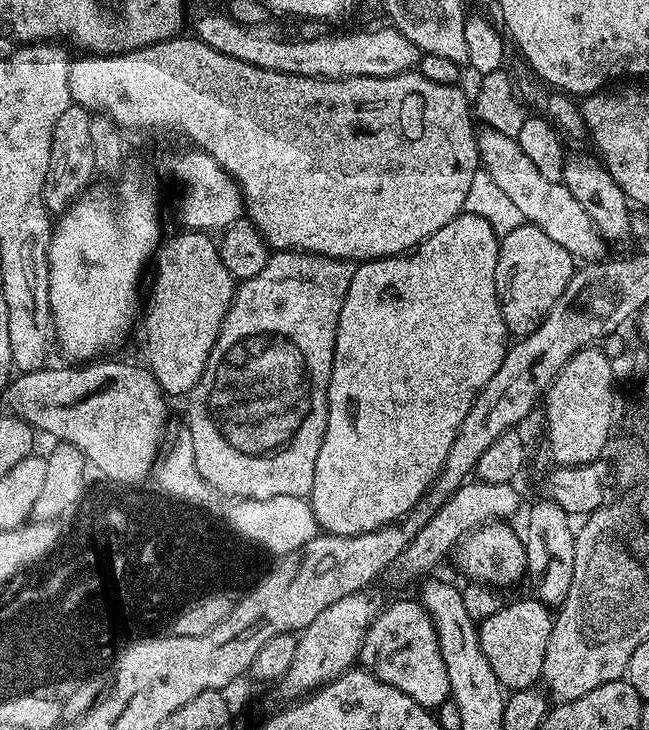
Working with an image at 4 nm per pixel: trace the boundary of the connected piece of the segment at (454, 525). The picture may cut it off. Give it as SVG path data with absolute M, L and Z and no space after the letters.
M465 482L453 496L436 511L434 518L414 534L406 550L394 561L390 569L390 577L396 584L402 584L412 578L425 577L431 568L444 560L444 555L451 553L462 539L469 533L489 524L492 521L507 521L520 508L520 492L515 483L481 484Z

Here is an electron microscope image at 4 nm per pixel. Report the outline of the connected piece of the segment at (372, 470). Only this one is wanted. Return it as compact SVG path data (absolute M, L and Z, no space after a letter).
M463 211L450 222L446 222L442 230L430 234L430 238L426 238L411 252L356 264L350 278L350 290L346 290L346 302L342 302L342 314L338 318L334 362L328 387L326 434L322 438L322 450L318 450L318 462L314 462L314 486L310 503L317 525L325 533L333 536L353 536L378 530L395 520L401 520L428 493L428 488L438 478L446 456L450 454L450 446L454 446L454 438L458 434L458 426L462 426L462 418L470 414L474 398L502 366L510 347L510 333L502 318L500 299L496 293L500 241L501 237L496 235L486 218L478 218L478 214Z

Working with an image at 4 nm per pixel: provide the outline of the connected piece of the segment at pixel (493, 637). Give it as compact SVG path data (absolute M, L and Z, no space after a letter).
M529 598L529 600L516 600L513 604L505 603L496 613L478 624L480 629L480 641L482 642L482 654L490 661L490 667L494 674L498 674L498 682L505 690L533 687L542 677L542 662L546 662L546 646L550 642L550 630L554 612L549 605L541 600Z

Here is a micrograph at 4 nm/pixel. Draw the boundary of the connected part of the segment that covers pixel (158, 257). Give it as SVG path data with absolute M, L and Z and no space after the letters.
M180 230L173 240L165 239L154 257L155 264L156 277L152 280L152 293L146 296L148 313L144 316L144 344L148 347L146 364L165 394L184 398L198 378L202 378L202 370L206 370L210 350L214 350L214 342L222 330L222 322L236 296L238 284L222 262L217 241L206 232Z

